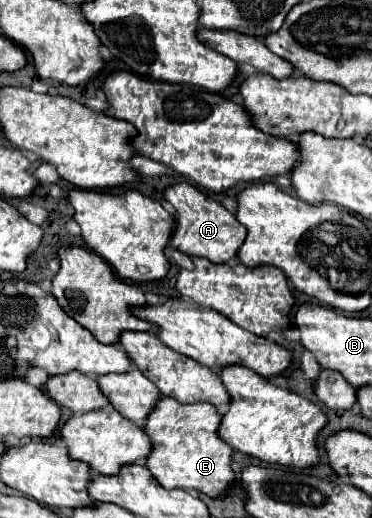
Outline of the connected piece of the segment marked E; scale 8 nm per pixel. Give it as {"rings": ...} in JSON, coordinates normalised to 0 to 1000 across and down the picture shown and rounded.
{"rings":[[[433,766],[384,824],[411,855],[390,902],[444,944],[487,940],[530,944],[562,959],[599,956],[610,936],[632,929],[632,913],[621,909],[626,867],[589,847],[583,820],[589,793],[567,778],[492,782],[460,766]]]}

